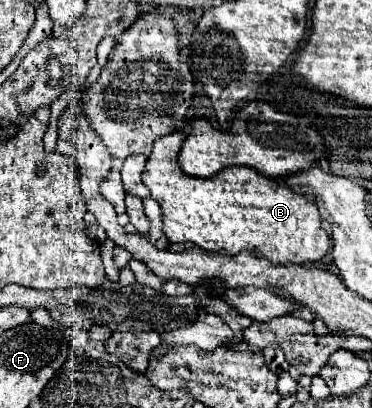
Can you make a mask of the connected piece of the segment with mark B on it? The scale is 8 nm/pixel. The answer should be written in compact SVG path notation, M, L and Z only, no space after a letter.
M180 130L156 138L142 174L150 196L162 206L164 234L170 242L192 242L206 252L226 250L228 254L236 254L248 250L278 264L318 262L326 256L330 238L322 228L312 198L304 198L288 186L280 186L276 180L242 166L224 168L220 174L204 180L170 174L170 170L180 170L178 152L184 140L186 134Z

